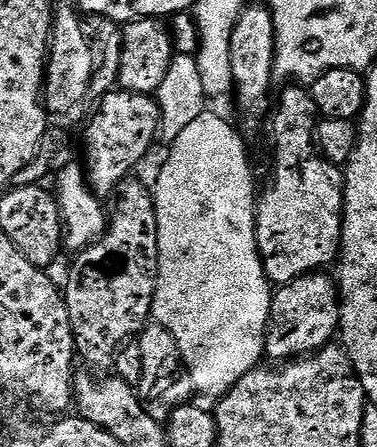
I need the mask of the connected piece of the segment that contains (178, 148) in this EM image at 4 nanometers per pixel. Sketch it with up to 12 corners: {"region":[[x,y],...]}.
{"region":[[203,112],[152,190],[152,320],[212,410],[273,302],[245,141]]}

